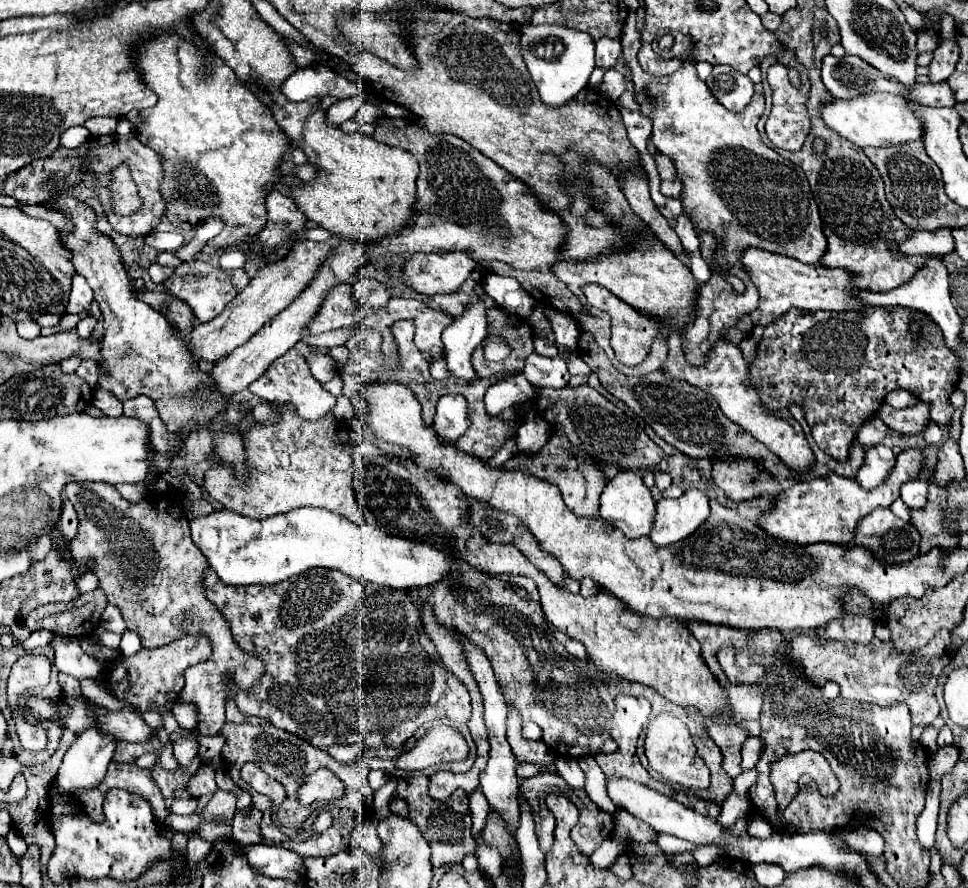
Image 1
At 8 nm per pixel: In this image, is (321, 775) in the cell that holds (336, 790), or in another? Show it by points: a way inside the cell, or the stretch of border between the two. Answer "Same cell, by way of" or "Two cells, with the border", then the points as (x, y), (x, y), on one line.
Same cell, by way of (327, 784)

